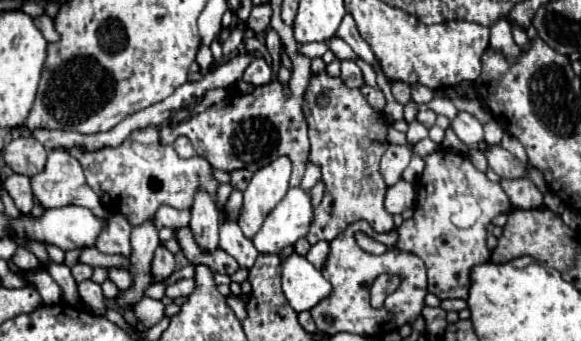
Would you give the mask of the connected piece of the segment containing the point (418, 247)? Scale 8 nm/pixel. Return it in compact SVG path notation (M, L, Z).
M441 147L427 155L425 161L425 171L417 183L415 215L397 229L397 247L423 259L429 277L429 293L435 293L439 299L467 299L471 269L487 263L491 257L485 243L487 225L495 215L509 213L513 207L503 187L489 181L467 157Z

